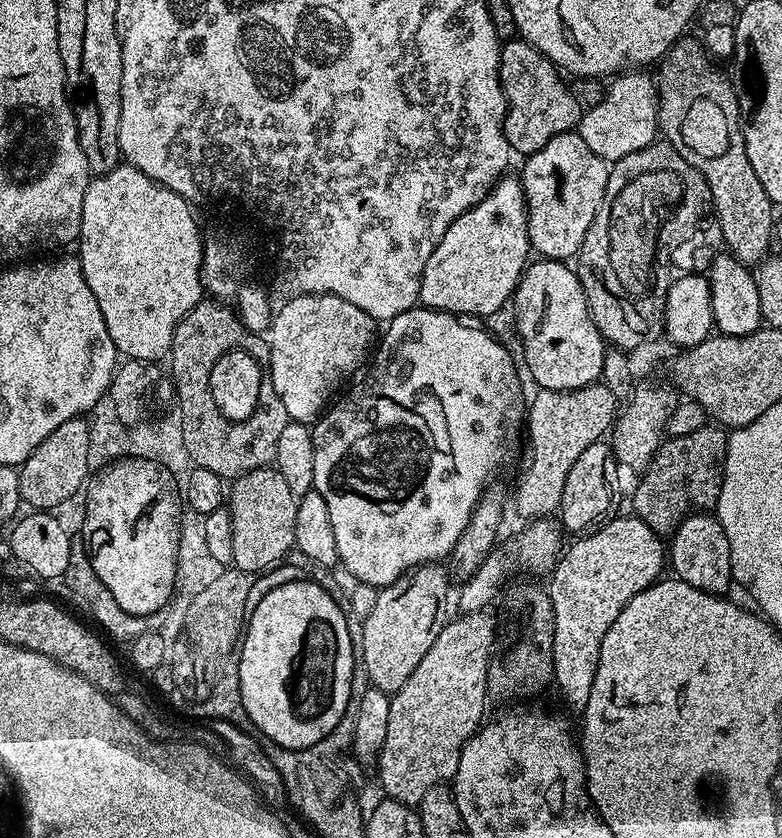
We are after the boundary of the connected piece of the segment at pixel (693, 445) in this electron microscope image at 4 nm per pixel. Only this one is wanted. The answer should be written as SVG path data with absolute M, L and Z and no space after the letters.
M705 424L694 430L691 434L684 434L665 439L652 463L640 482L637 484L632 496L633 513L640 520L646 522L659 536L666 536L674 532L677 526L694 511L705 511L714 508L720 486L723 480L725 450L727 448L727 431L716 424Z

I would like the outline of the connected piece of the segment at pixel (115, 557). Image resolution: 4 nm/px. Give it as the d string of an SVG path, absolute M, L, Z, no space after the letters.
M118 459L99 469L91 477L87 492L82 536L88 546L94 574L102 578L106 590L114 594L118 606L122 606L126 614L151 618L159 608L164 608L167 604L169 607L176 590L176 559L182 515L181 485L158 462Z

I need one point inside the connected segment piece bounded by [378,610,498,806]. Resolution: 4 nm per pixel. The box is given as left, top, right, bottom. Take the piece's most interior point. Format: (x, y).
(434, 713)

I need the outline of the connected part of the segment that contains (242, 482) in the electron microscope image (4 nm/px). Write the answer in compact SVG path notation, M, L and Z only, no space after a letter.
M275 467L259 468L235 477L226 496L226 507L234 522L231 563L253 574L263 573L280 564L296 543L294 522L297 503L297 496L291 493L286 479Z

